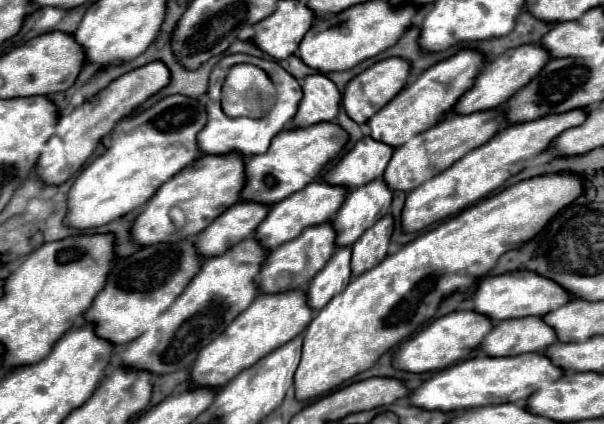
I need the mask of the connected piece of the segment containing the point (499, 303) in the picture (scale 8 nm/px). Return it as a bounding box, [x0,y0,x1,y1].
[473,270,571,322]

